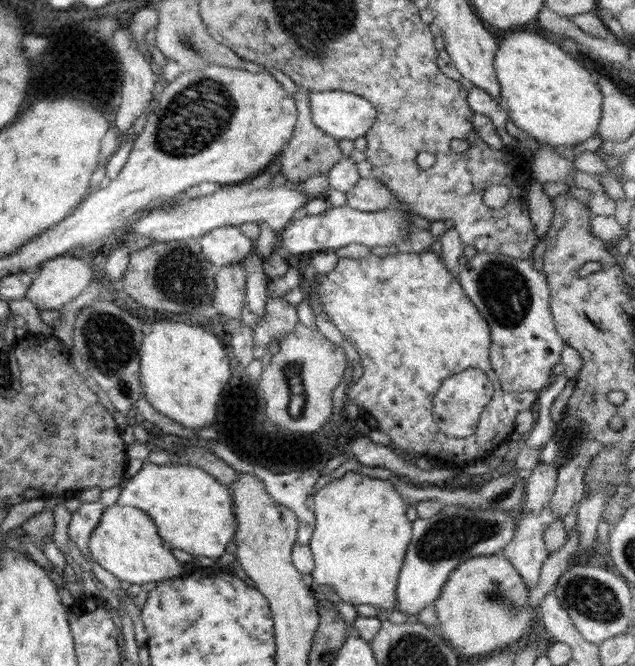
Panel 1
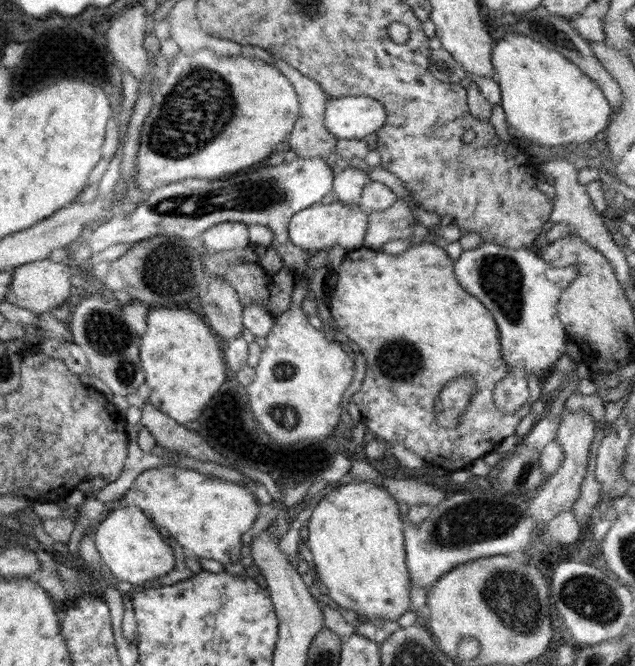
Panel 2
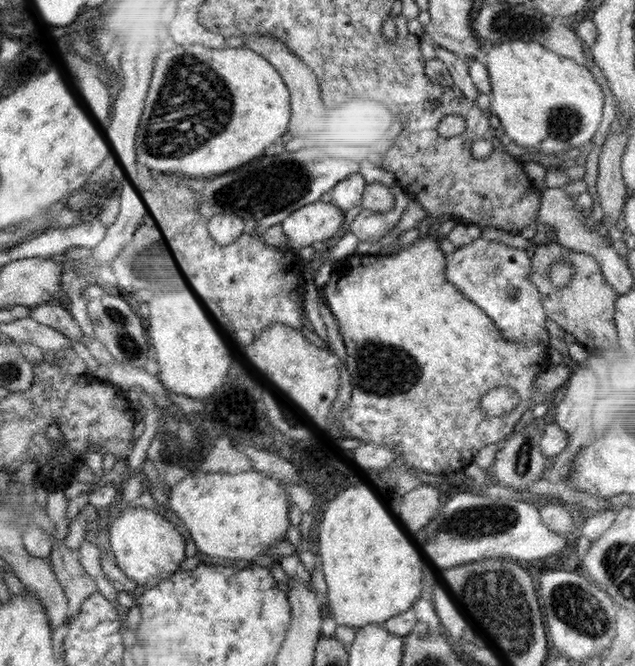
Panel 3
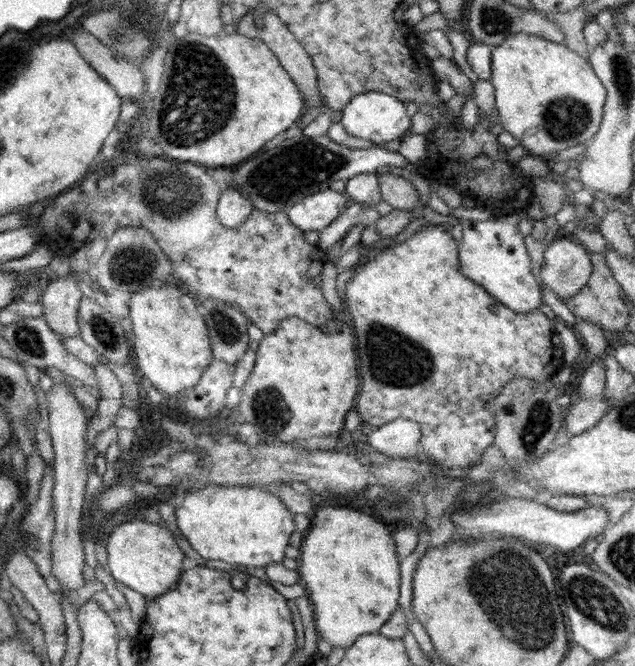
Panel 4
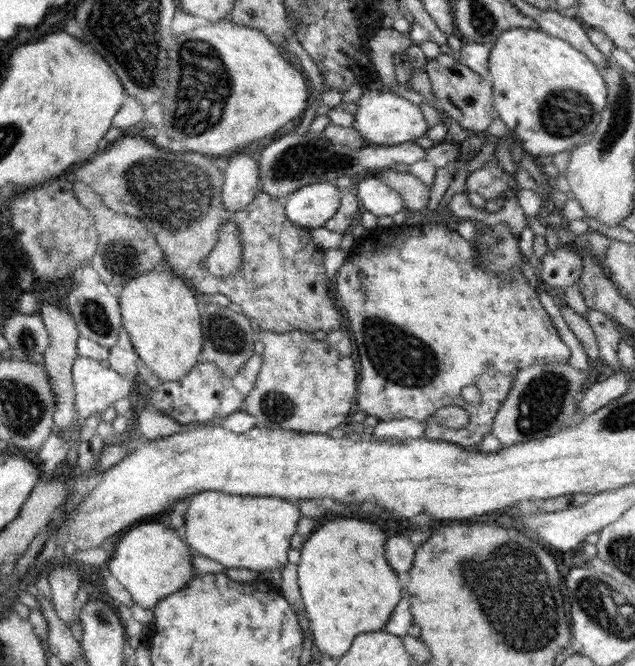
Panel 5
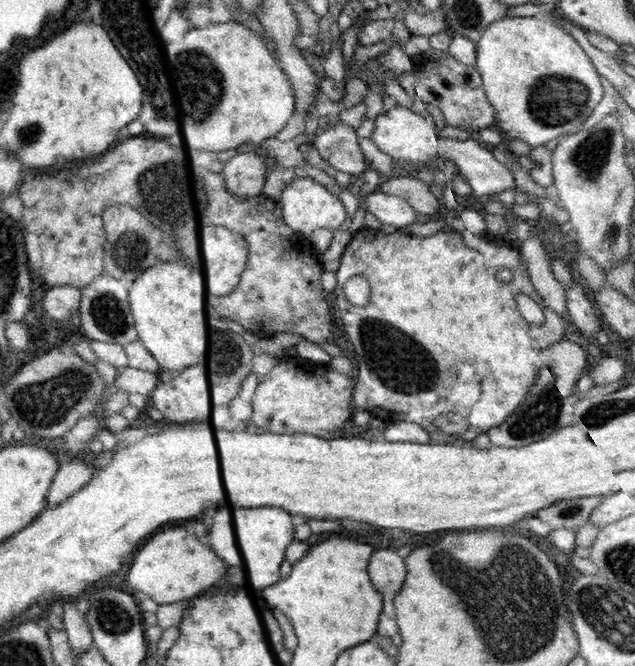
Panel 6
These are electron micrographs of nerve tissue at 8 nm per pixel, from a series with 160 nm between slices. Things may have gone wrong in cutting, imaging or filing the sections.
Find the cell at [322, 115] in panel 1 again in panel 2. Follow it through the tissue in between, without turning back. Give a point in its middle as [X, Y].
[355, 118]

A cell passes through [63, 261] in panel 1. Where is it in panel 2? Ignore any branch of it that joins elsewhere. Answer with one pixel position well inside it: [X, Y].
[43, 286]

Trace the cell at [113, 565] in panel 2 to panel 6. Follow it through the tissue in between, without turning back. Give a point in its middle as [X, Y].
[173, 566]

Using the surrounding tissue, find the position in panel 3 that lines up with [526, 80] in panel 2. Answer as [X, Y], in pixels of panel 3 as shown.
[522, 83]

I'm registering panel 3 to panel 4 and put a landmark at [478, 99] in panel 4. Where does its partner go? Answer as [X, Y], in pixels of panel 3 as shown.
[473, 103]

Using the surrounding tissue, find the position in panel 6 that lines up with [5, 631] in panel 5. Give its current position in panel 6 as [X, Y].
[15, 637]

